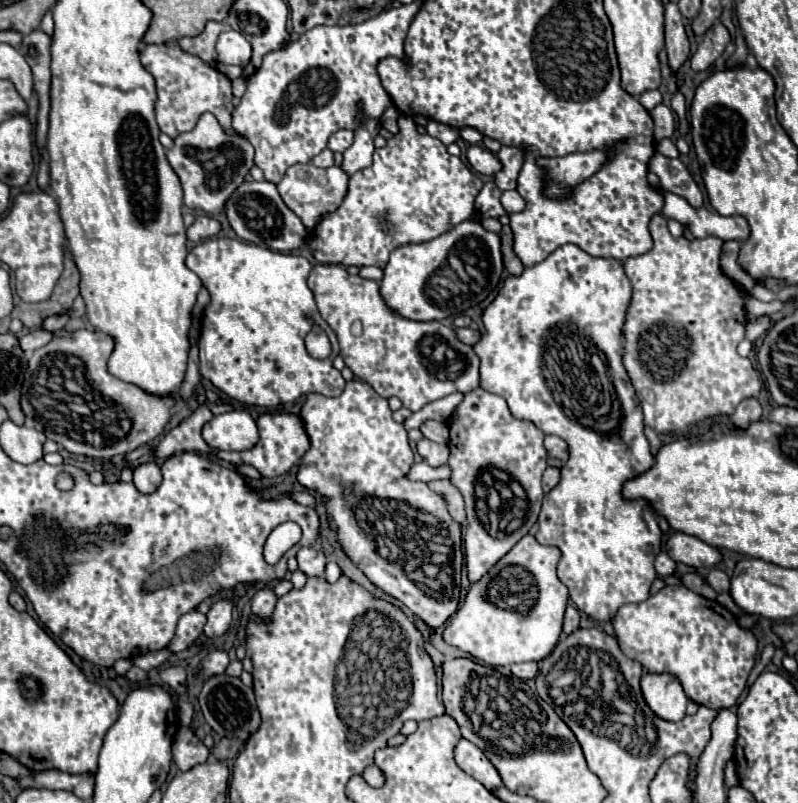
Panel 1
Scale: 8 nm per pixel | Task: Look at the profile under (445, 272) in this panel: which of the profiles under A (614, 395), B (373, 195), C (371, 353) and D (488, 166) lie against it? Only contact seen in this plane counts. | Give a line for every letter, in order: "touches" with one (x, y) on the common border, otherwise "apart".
A: touches (501, 282)
B: touches (427, 240)
C: touches (400, 313)
D: apart

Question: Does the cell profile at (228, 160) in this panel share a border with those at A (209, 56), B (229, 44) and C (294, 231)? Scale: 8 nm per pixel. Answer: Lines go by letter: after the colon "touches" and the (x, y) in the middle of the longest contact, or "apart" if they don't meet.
A: apart
B: apart
C: touches (232, 193)

